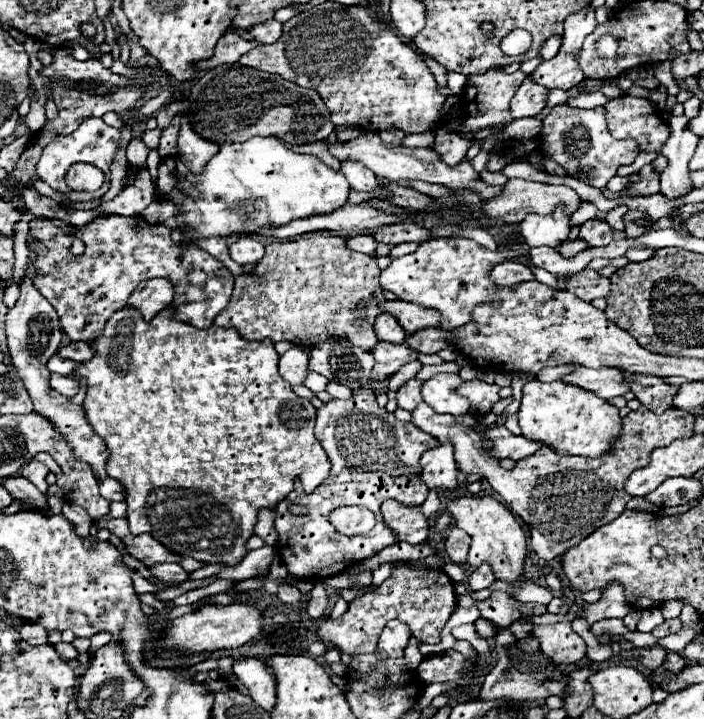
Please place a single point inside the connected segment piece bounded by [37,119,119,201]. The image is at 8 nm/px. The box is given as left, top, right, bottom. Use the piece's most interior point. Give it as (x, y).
(94, 142)

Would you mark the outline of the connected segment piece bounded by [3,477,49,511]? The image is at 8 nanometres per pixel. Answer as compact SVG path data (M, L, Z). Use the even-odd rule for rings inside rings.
M9 477L9 479L3 481L3 487L11 493L11 497L15 501L23 503L23 509L37 507L37 509L47 509L49 511L47 497L41 495L41 491L31 481L27 481L23 477Z

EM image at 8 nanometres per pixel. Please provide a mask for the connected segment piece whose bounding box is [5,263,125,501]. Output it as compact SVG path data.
M27 263L25 279L19 285L19 289L21 289L19 301L7 313L5 331L7 331L7 345L9 345L11 361L13 361L19 377L23 379L27 391L33 399L35 411L39 415L43 415L45 419L49 419L51 425L55 427L55 431L61 433L67 439L69 447L73 447L73 455L75 455L77 461L85 461L85 463L91 465L93 475L99 479L101 497L105 497L107 501L125 501L125 491L123 491L123 487L119 487L119 481L111 479L105 473L105 463L107 463L107 457L109 457L107 445L93 431L89 421L85 419L83 407L75 405L71 399L63 397L61 393L55 393L55 389L51 389L51 385L49 385L49 371L47 371L45 363L49 361L51 355L55 355L59 351L61 341L63 341L63 331L61 331L59 315L55 313L55 309L51 309L51 305L41 297L41 293L35 291L35 285L31 283L33 277L35 277L35 269Z

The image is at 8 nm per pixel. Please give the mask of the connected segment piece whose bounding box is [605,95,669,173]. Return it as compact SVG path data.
M623 95L623 97L611 99L605 107L607 107L609 131L613 133L613 137L615 137L615 139L633 137L633 139L637 139L641 151L655 151L655 153L659 153L659 157L653 161L653 167L655 167L657 173L663 173L663 169L667 167L667 157L661 155L661 147L663 147L663 143L665 143L667 137L669 137L669 127L667 127L667 123L661 119L661 113L651 105L651 101L649 101L649 99L643 99L643 97Z

